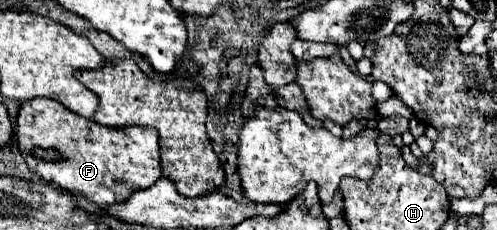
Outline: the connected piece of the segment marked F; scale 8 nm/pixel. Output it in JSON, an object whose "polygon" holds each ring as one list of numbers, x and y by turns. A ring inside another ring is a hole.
{"polygon":[[36,98,22,104,18,112,18,150,22,158,26,160,28,168,36,172,42,180,54,182,60,190,66,192,78,192,86,196,90,202,98,204,100,208,108,208,112,204,120,204,132,196,136,190,144,190,146,186,152,186,162,176,162,164,160,164,160,150,158,150,158,132,148,126,124,126,124,128,110,128,102,126,90,118,84,118,80,114,70,112,60,102,50,98],[34,150,56,150,60,154,60,160,44,160,34,156]]}

